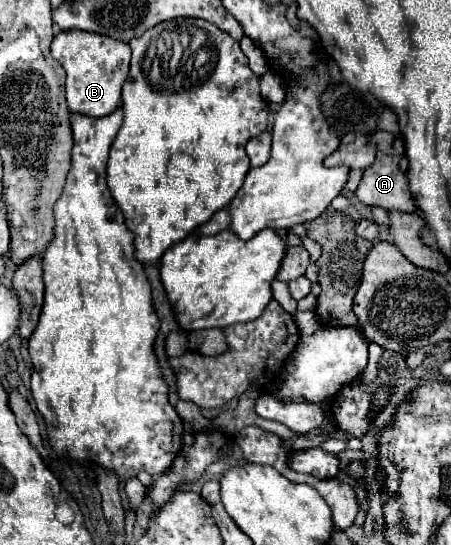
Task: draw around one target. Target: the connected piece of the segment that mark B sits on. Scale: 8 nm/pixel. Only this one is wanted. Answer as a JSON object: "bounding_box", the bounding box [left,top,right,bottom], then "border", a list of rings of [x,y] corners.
{"bounding_box":[52,31,130,117],"border":[[[60,31],[52,41],[52,57],[66,71],[66,101],[72,113],[88,117],[104,117],[120,105],[122,85],[128,79],[130,45],[112,41],[112,37],[100,37],[100,33]]]}

